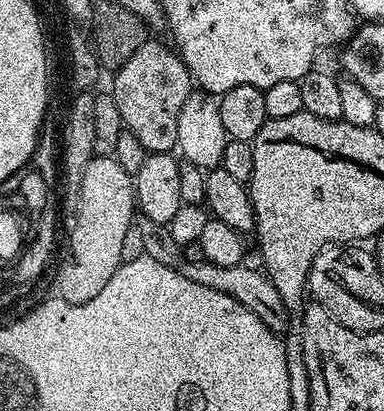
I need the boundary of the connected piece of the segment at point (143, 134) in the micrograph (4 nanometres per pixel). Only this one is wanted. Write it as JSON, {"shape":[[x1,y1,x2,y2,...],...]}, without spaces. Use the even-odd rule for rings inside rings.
{"shape":[[147,40,139,52,135,52,135,56,131,56,131,60,127,60,127,64,123,64,112,75,111,93,115,104,119,104,119,116,125,130,133,133,150,154,168,154,178,149,176,133,179,110,195,86,180,54,176,49,166,46]]}

